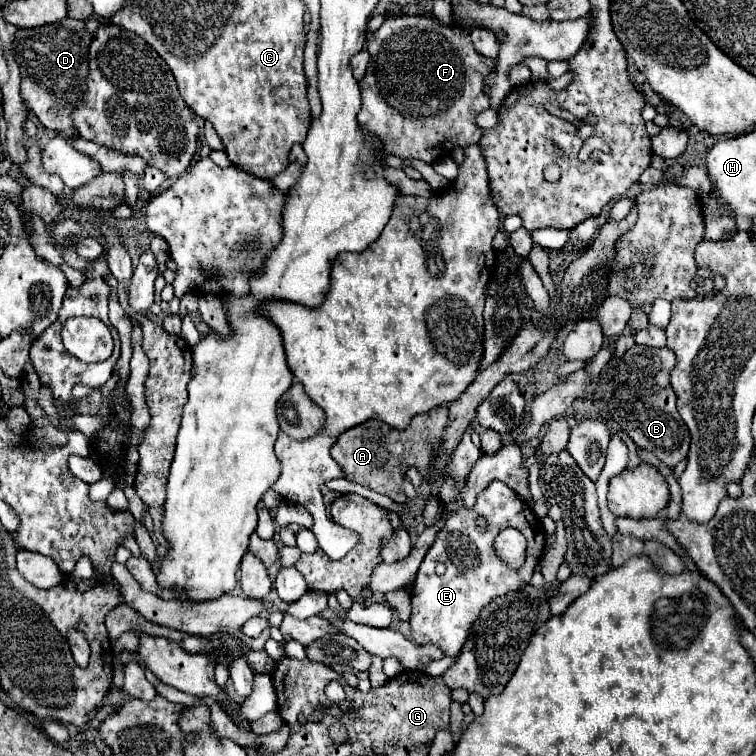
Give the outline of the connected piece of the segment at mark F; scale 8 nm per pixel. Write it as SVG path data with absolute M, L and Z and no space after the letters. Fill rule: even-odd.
M399 14L399 16L389 16L383 26L375 32L367 32L367 42L365 42L365 48L369 50L371 54L371 60L369 60L369 66L367 66L367 72L365 76L359 80L359 88L361 88L361 98L363 98L363 106L361 106L361 112L357 116L359 124L363 130L369 130L371 134L375 134L377 138L381 138L385 142L385 152L387 154L393 154L393 156L399 156L403 160L423 160L427 164L431 164L433 160L437 158L445 158L451 154L451 150L459 144L461 148L465 146L471 146L471 144L477 144L483 130L477 128L475 124L475 118L481 110L489 108L489 96L485 96L483 92L483 82L485 78L493 72L495 68L495 62L491 58L483 58L475 48L473 48L473 42L469 38L469 34L465 34L459 26L441 26L435 22L435 18L427 18L427 16L407 16L407 14Z

